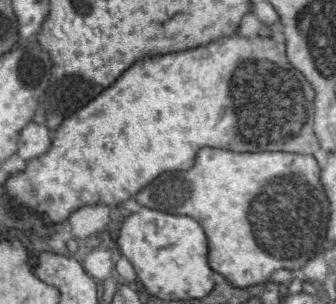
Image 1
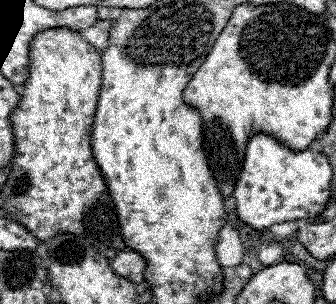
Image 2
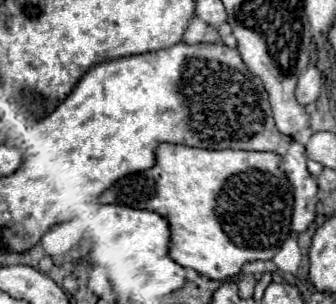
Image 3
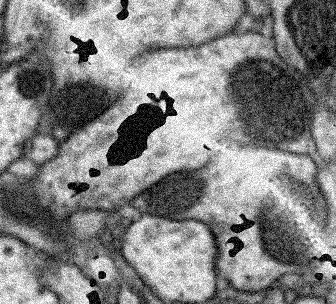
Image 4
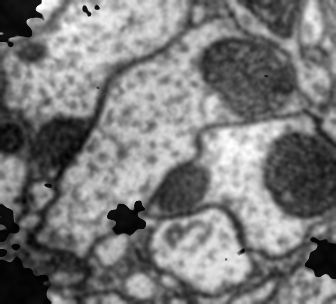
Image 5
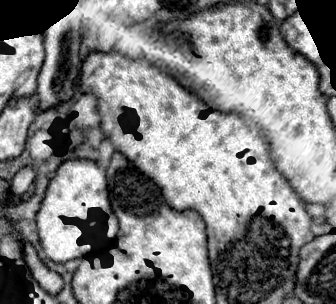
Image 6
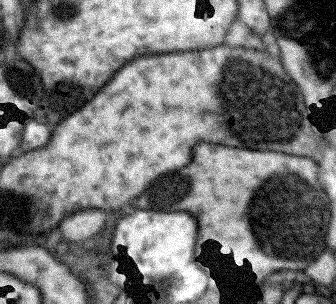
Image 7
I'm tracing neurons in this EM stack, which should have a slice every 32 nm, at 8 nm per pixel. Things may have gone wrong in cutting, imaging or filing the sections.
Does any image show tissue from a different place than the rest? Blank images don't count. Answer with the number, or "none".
none

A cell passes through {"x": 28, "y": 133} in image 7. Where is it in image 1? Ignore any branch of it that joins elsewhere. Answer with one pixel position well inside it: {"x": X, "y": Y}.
{"x": 35, "y": 140}

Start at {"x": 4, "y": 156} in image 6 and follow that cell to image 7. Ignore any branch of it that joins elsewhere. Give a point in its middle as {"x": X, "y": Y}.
{"x": 63, "y": 294}

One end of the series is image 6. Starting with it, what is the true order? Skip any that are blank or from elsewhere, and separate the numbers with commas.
6, 4, 5, 1, 2, 3, 7

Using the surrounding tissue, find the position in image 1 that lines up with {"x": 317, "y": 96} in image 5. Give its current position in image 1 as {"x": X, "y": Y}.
{"x": 329, "y": 143}

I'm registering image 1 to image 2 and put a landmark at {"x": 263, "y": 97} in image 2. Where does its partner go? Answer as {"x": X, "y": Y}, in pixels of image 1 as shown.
{"x": 230, "y": 221}

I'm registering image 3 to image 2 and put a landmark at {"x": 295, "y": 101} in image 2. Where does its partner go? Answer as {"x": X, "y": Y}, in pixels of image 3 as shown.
{"x": 217, "y": 244}

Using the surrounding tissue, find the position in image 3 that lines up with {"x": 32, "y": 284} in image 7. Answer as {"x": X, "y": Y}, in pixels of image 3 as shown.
{"x": 22, "y": 299}

